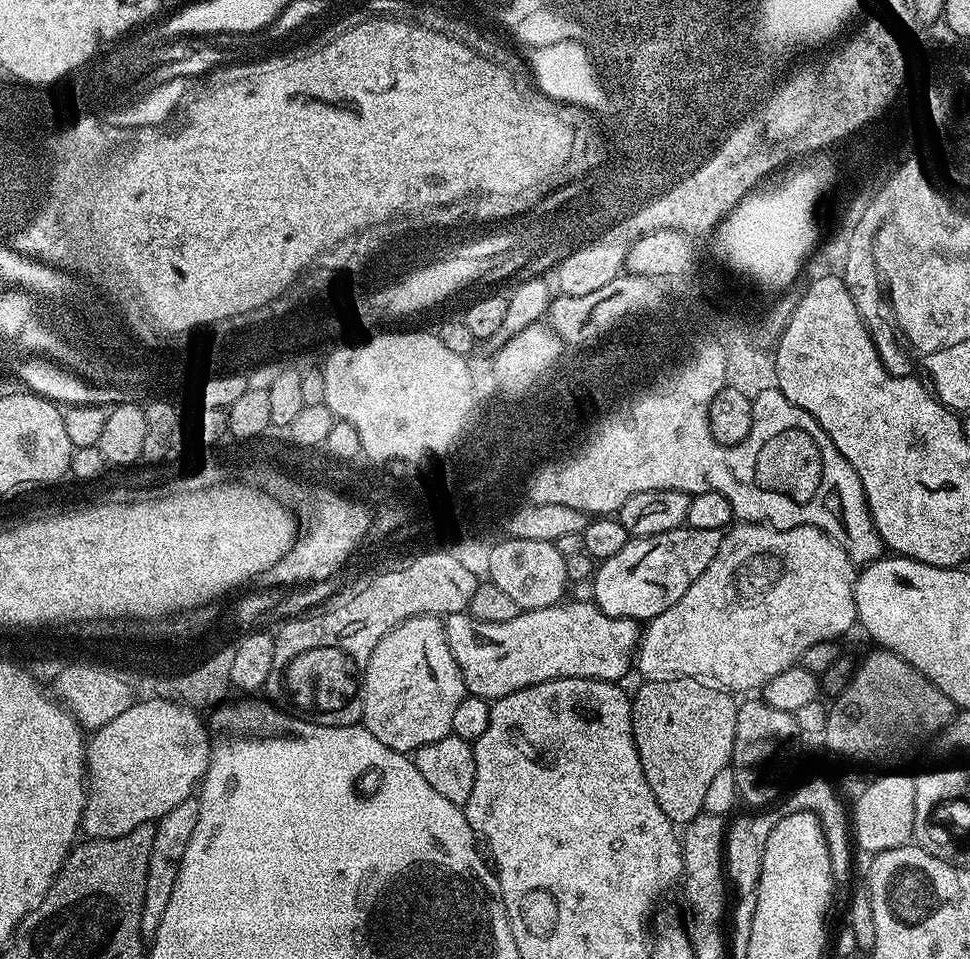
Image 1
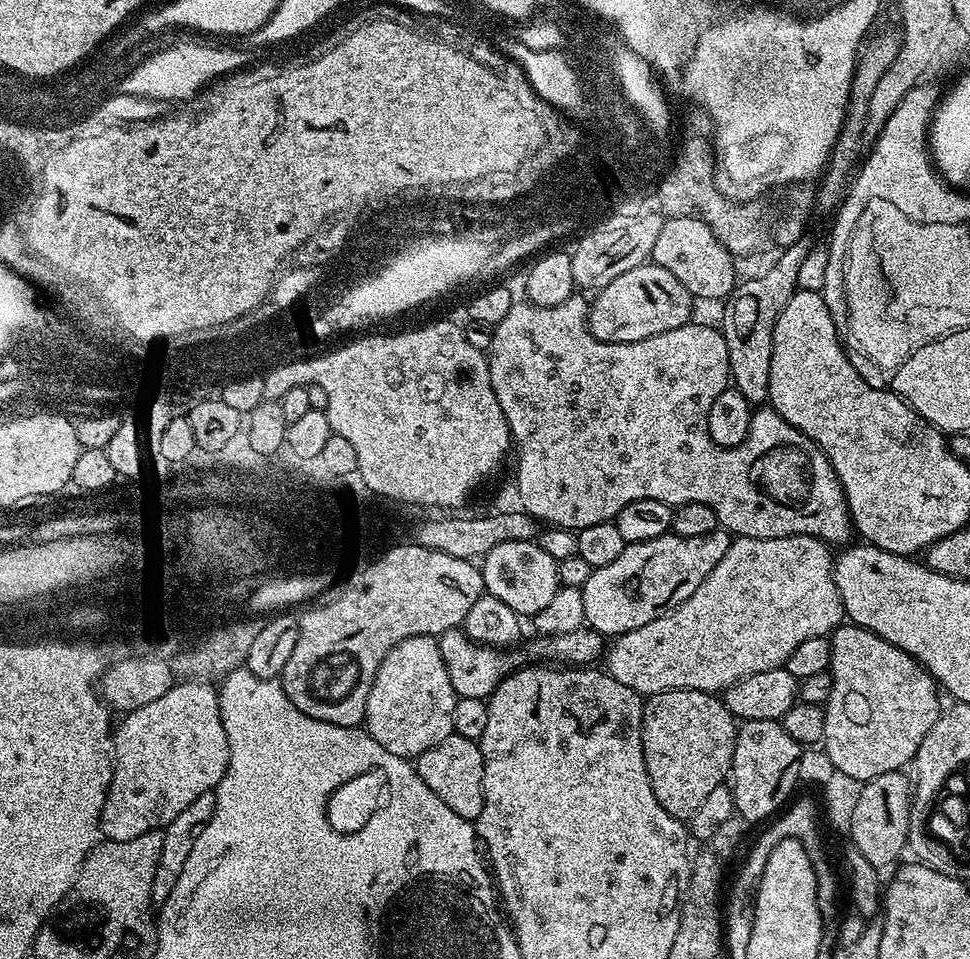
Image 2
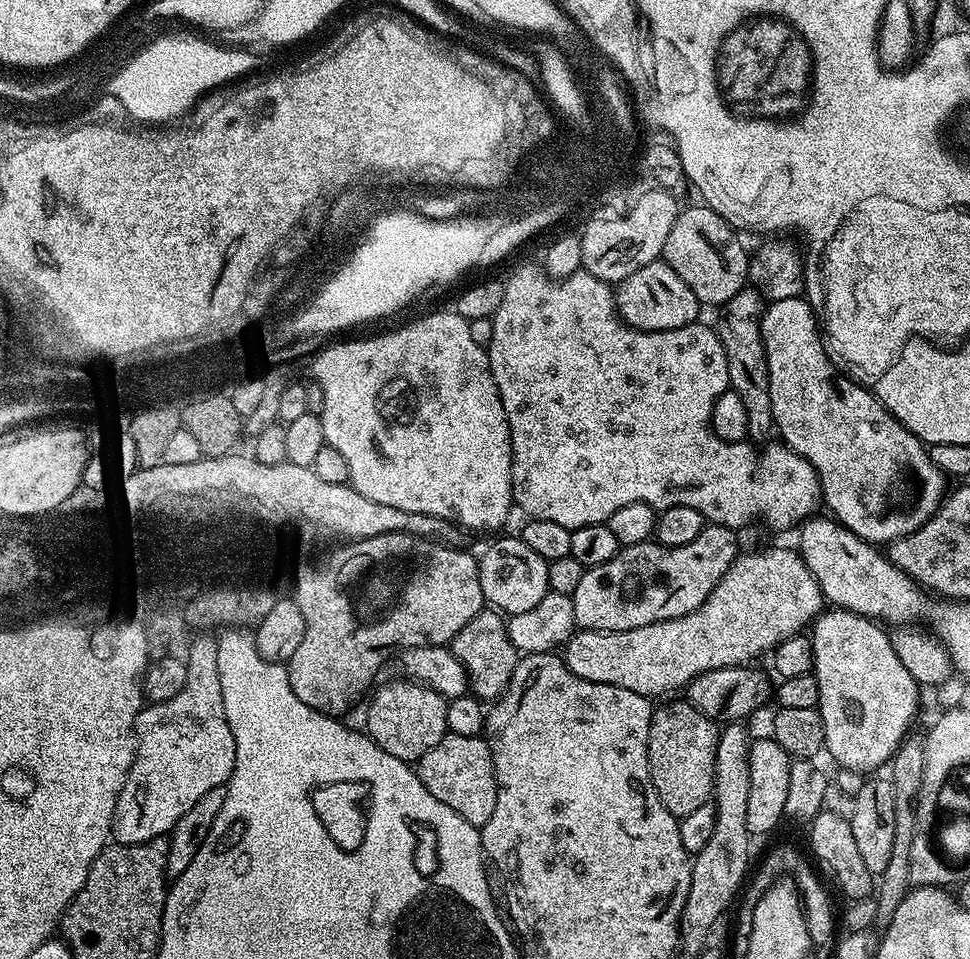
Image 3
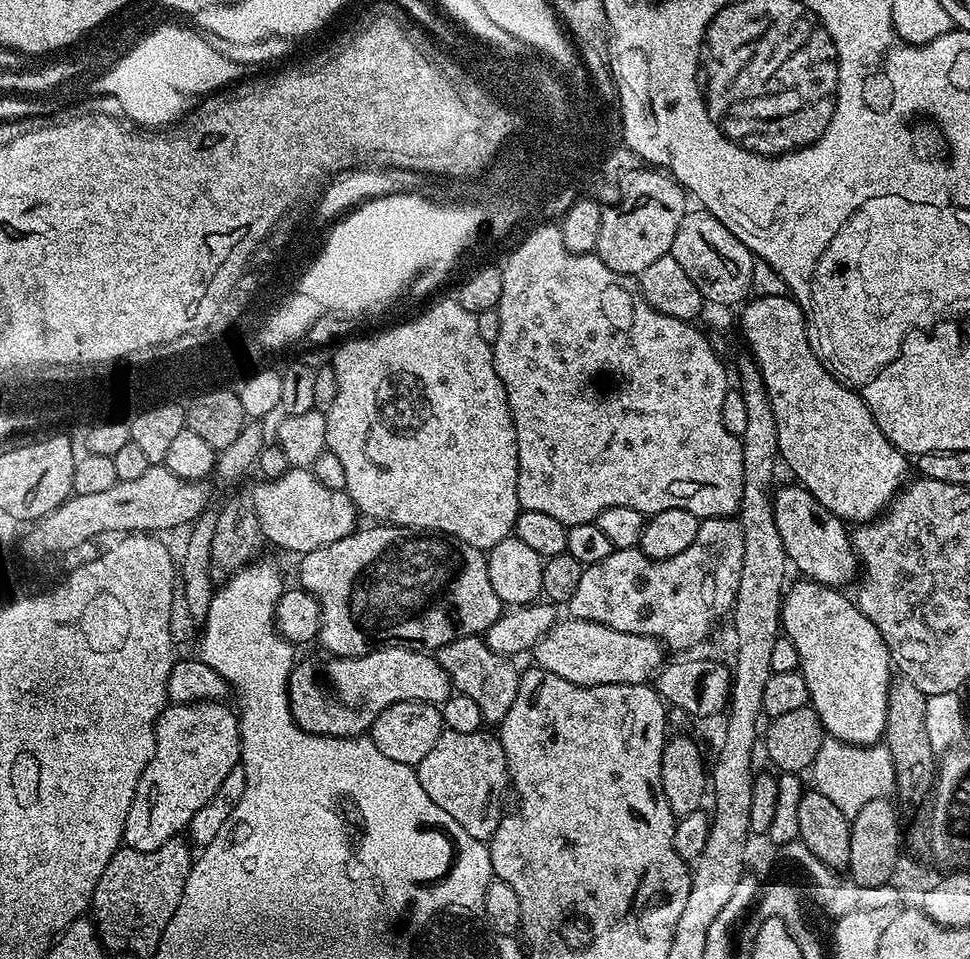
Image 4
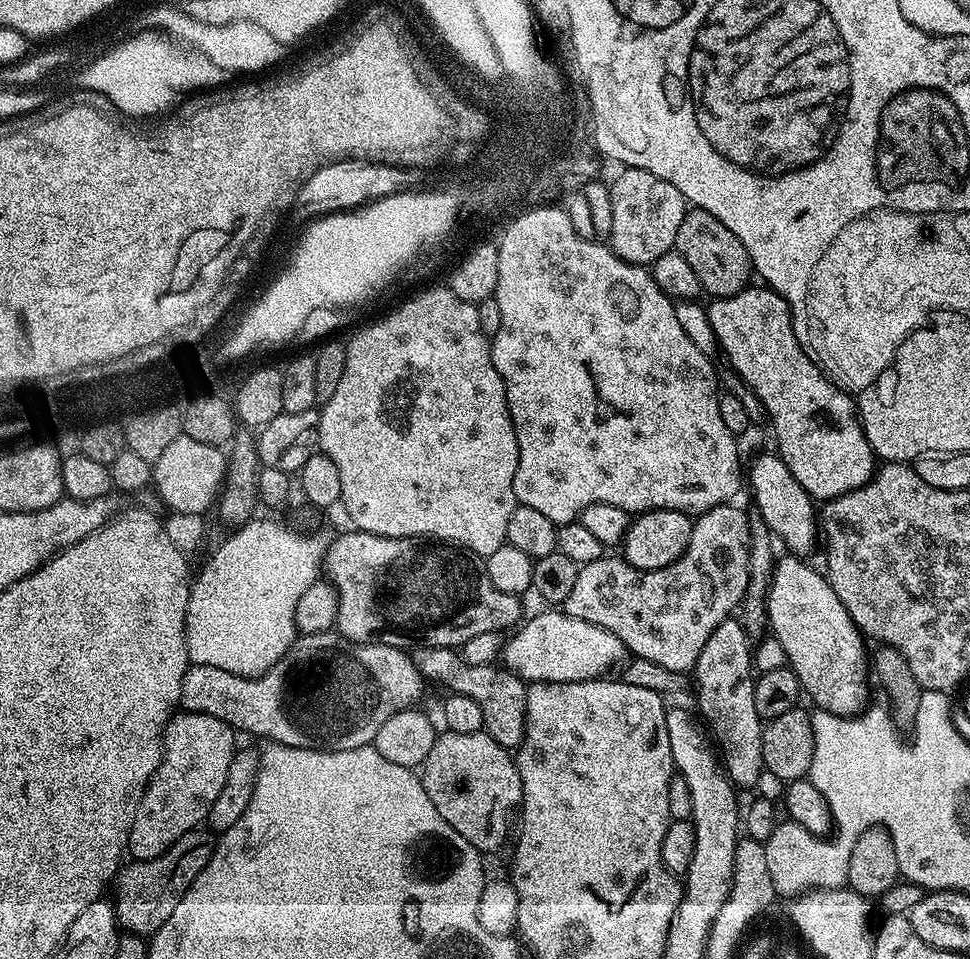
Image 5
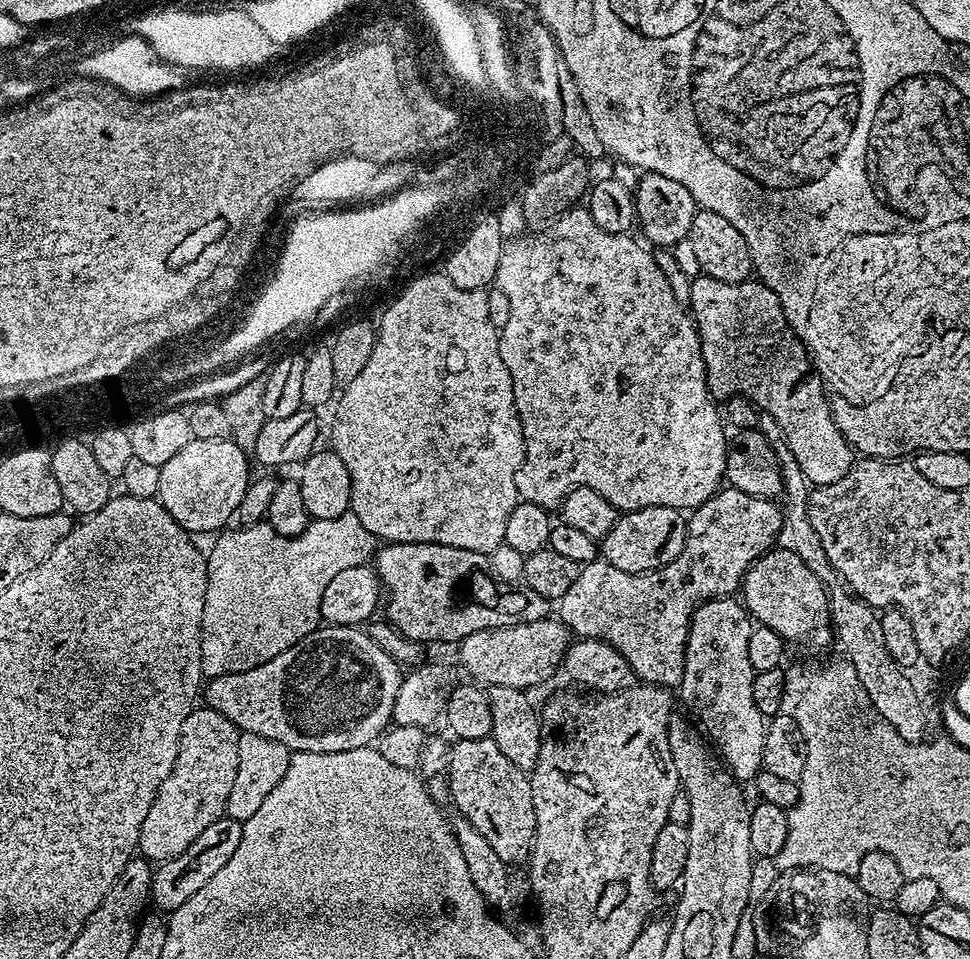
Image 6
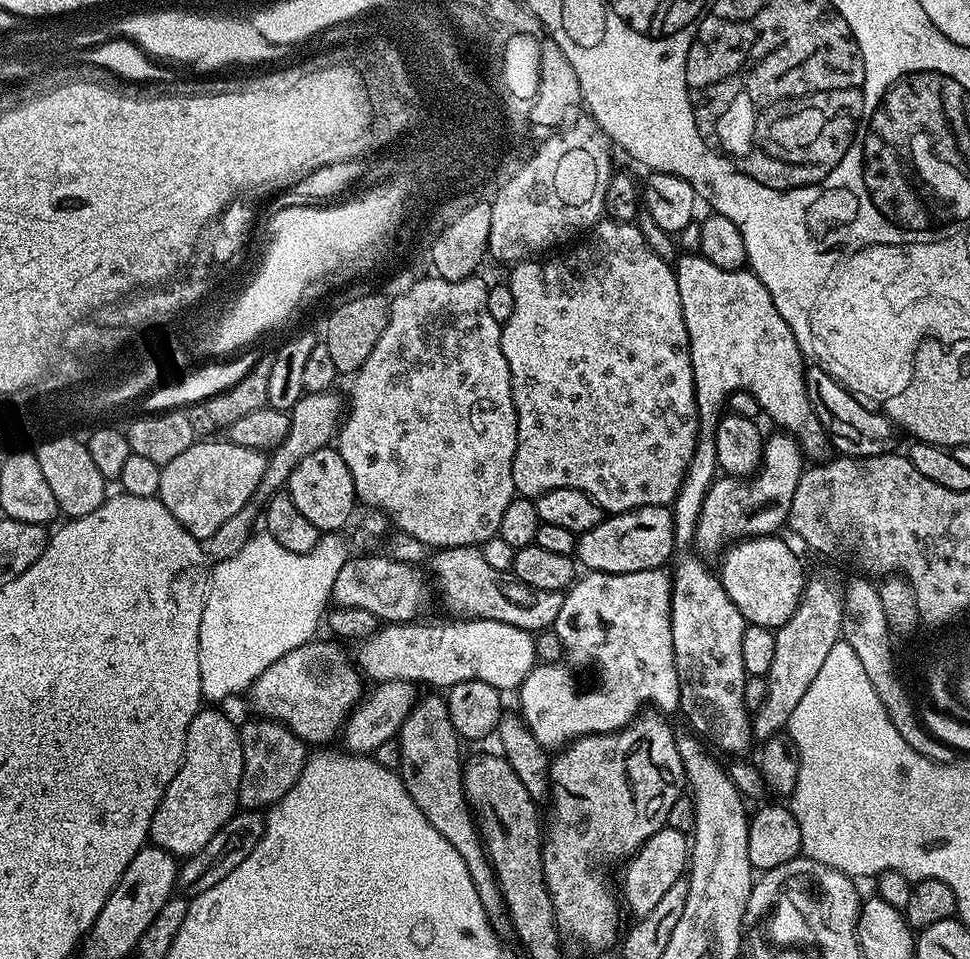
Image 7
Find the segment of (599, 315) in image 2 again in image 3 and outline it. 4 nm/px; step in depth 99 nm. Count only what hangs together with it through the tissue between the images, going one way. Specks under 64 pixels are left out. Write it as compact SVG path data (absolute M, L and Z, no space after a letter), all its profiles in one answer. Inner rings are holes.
M663 259L655 260L628 275L616 290L616 309L628 325L644 332L681 329L695 323L702 305L694 291Z

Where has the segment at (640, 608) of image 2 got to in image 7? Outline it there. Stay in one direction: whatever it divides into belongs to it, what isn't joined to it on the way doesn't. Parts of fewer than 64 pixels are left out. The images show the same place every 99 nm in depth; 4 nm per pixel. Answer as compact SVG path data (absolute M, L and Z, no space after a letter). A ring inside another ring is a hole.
M783 430L773 431L764 441L764 456L760 460L758 471L751 476L721 475L712 483L702 504L701 516L697 524L694 548L701 557L719 557L729 546L738 540L749 538L768 538L788 523L790 506L794 502L794 490L798 490L798 482L806 467L806 456L796 441L795 436L789 436ZM664 568L626 574L588 572L564 593L562 610L558 610L554 631L570 656L572 652L573 658L582 667L596 668L596 681L587 684L576 676L539 676L539 671L533 670L521 682L518 714L543 748L560 750L579 736L619 732L641 715L642 710L647 709L644 708L647 704L653 704L656 707L653 709L664 714L675 713L679 709L679 678L675 668L674 640L671 637L671 594L672 576Z

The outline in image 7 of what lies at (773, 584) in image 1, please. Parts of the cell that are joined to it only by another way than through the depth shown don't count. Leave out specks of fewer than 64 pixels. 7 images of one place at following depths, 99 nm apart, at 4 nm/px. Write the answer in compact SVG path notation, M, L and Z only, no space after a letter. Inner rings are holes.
M452 618L449 621L449 624L385 623L374 635L359 641L356 656L354 652L355 663L373 682L408 680L418 686L433 684L436 690L447 690L467 680L486 682L501 690L516 690L537 667L533 633L493 620Z

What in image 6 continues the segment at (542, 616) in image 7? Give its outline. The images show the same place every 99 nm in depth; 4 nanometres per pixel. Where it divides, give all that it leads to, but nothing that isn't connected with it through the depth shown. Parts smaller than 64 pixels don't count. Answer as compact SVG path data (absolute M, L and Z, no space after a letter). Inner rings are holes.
M388 542L377 547L374 553L375 560L374 572L380 577L380 583L386 593L387 619L391 621L396 631L404 633L409 640L423 641L425 645L436 643L455 645L470 634L478 634L491 628L518 626L529 619L529 593L516 586L505 586L493 578L488 571L488 557L483 552L462 550L458 546L445 544Z

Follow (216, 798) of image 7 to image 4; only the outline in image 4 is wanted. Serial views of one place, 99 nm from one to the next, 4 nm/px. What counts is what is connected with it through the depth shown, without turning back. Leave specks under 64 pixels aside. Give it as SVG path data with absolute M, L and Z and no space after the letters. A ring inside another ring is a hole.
M199 700L196 704L169 703L164 711L161 712L156 719L156 749L154 750L154 758L150 758L146 770L142 770L142 778L138 778L138 786L134 790L134 802L130 802L130 814L126 814L123 843L127 847L149 852L150 850L158 850L158 846L162 846L162 842L179 837L187 829L190 818L194 818L194 814L198 814L198 810L202 810L202 806L206 806L206 802L210 802L210 798L214 798L214 790L218 790L218 786L222 786L222 778L226 778L226 774L230 774L230 770L237 768L240 762L240 722L237 713L233 709L231 712L227 708L228 706L224 702Z

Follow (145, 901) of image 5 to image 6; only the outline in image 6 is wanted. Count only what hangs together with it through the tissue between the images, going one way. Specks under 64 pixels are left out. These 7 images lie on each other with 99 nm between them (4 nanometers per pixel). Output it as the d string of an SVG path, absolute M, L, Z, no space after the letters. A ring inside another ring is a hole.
M221 818L215 820L198 838L194 838L191 848L187 848L180 856L174 857L173 860L165 860L155 865L152 873L152 891L150 893L151 903L156 903L161 908L159 911L164 914L171 914L186 898L191 898L193 894L198 894L226 862L230 862L231 855L238 848L238 842L242 838L243 823L238 820Z

